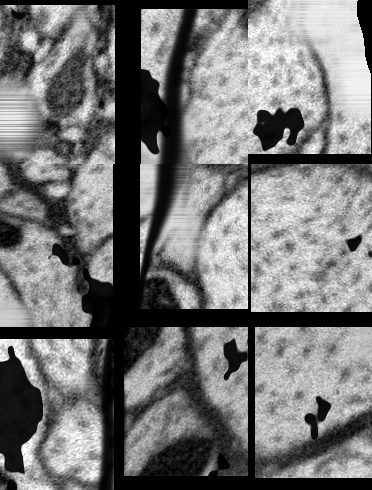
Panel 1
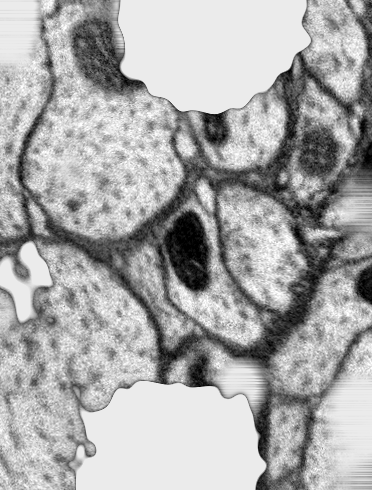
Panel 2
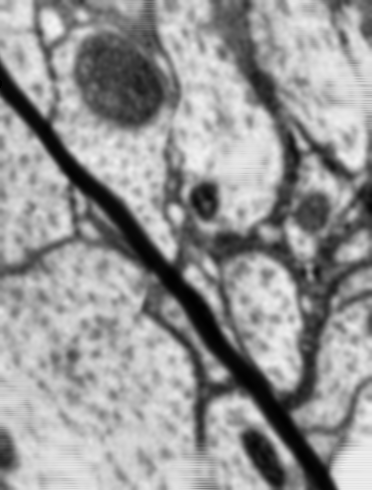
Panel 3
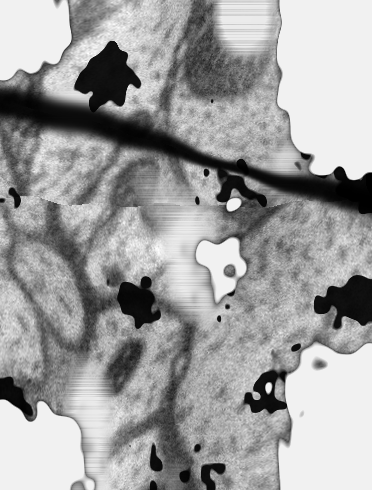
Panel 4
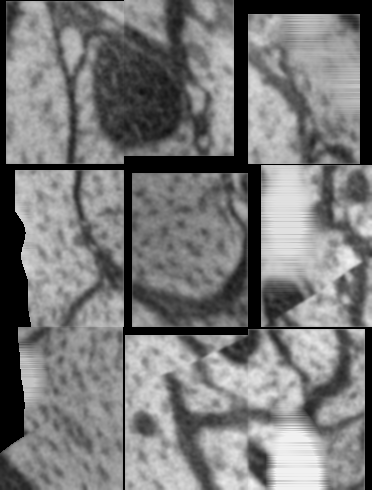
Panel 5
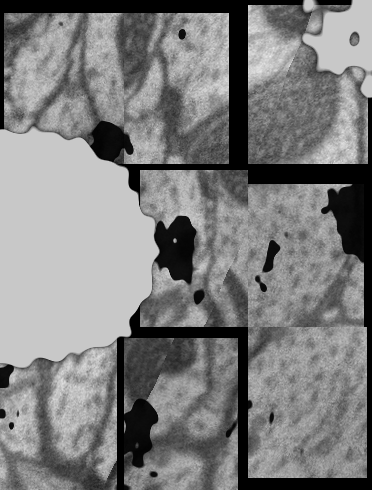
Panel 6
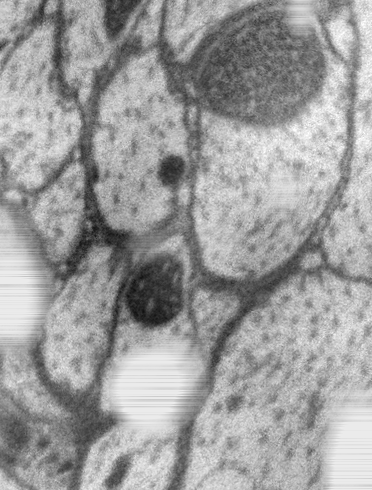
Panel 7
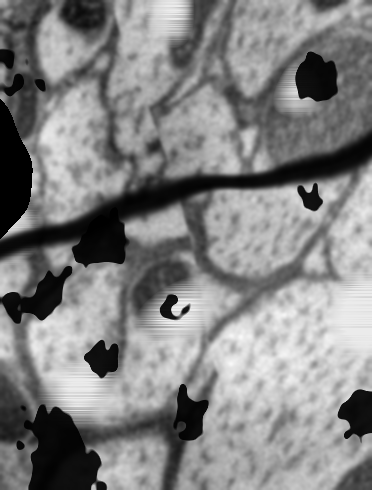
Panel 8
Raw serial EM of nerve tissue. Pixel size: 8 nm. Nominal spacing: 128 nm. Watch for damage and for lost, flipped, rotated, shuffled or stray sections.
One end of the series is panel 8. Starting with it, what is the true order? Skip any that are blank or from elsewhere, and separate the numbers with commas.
8, 7, 6, 5, 4, 3, 2, 1

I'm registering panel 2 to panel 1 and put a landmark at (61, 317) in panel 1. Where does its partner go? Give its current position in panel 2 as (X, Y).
(288, 370)

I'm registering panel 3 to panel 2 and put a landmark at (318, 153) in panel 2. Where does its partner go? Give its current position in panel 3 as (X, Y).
(318, 193)

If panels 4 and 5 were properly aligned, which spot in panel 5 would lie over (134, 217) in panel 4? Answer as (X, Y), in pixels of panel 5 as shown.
(256, 341)

